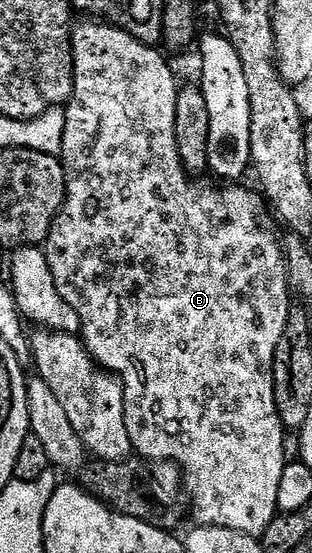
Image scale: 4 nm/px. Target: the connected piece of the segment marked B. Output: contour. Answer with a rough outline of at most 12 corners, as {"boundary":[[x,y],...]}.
{"boundary":[[72,33],[42,250],[126,433],[263,536],[282,247],[155,46]]}

